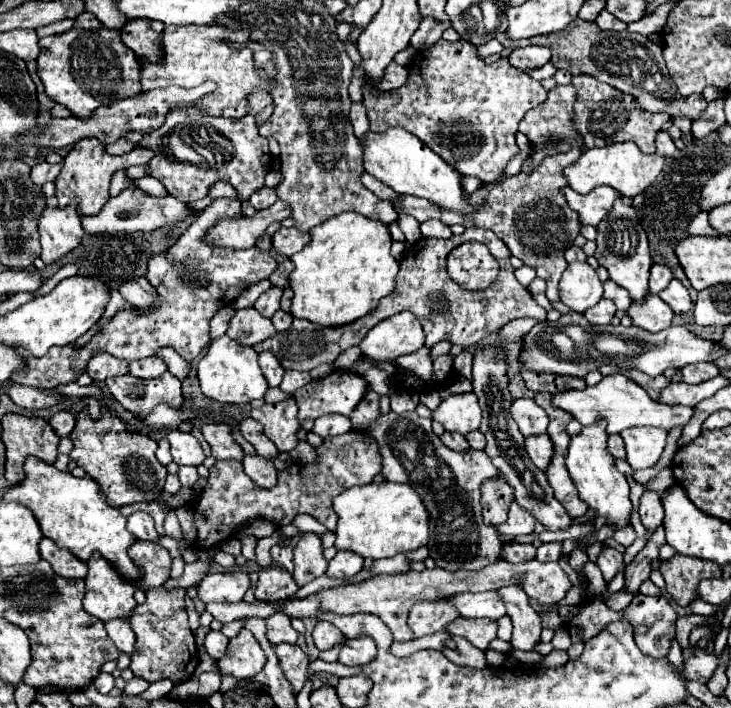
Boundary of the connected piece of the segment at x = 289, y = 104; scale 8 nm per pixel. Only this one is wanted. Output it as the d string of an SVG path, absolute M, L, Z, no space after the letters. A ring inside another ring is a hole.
M300 1L300 3L246 3L236 9L236 23L238 27L250 29L250 49L254 51L256 71L258 77L270 87L268 93L274 99L274 113L268 117L268 121L260 127L260 133L264 137L274 137L280 143L280 173L282 181L276 185L278 199L290 203L294 227L302 233L308 233L312 227L320 225L322 221L340 215L344 211L356 211L370 219L380 219L384 223L394 223L398 213L394 211L394 205L390 201L378 199L372 191L368 191L360 183L360 175L364 171L362 155L364 149L360 141L352 133L350 123L350 97L348 97L348 85L352 79L354 63L344 51L342 41L336 35L336 19L332 19L324 5L318 1ZM272 63L276 67L276 73L270 77L262 65Z

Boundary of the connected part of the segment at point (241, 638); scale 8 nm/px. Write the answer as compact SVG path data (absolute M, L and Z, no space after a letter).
M242 629L234 639L230 639L226 655L218 661L222 675L234 675L238 679L254 677L266 665L266 653L262 651L258 639L246 629Z

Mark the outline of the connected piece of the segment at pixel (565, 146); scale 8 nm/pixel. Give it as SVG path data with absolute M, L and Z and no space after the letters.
M558 85L548 91L548 99L544 103L530 109L524 115L524 119L520 121L520 131L530 139L530 145L534 147L534 161L536 163L540 163L546 155L568 151L572 147L582 147L580 135L570 127L574 101L576 101L576 89L572 85Z

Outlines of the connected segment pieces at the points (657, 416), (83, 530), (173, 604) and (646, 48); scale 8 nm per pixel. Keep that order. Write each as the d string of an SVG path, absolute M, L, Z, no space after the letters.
M622 373L608 375L598 385L586 387L582 391L556 393L554 405L564 411L570 411L574 415L574 419L578 419L582 425L594 425L604 419L608 435L622 433L624 429L630 429L630 427L644 427L644 425L662 427L664 431L672 431L674 427L684 429L694 415L692 407L664 405L664 403L650 399L650 395L638 383L634 383L632 379L626 379L626 375L622 375Z
M26 457L24 473L26 477L22 483L8 487L2 495L2 501L16 501L26 505L38 519L44 537L52 539L58 547L72 551L82 561L88 561L94 551L100 551L102 557L112 561L126 579L138 583L140 571L128 557L128 547L136 537L126 529L126 517L118 509L106 505L102 489L94 479L78 479L72 473L58 471L54 465L38 457Z
M162 587L146 591L146 601L134 607L134 615L130 617L130 625L136 633L134 655L130 655L130 669L136 677L144 677L146 681L172 679L174 683L186 681L192 677L198 665L198 649L194 635L188 627L188 615L184 609L184 589L166 591Z
M574 19L568 25L568 37L564 31L550 33L544 37L538 37L536 41L530 41L530 45L544 45L552 51L552 63L556 69L566 69L572 75L588 73L598 81L604 81L612 87L616 87L622 93L630 93L640 107L646 111L664 111L672 117L688 117L690 121L696 121L702 115L702 109L708 107L708 101L702 95L690 95L682 97L674 81L670 79L666 71L666 63L662 57L662 45L652 43L650 39L628 31L602 31L592 21Z

